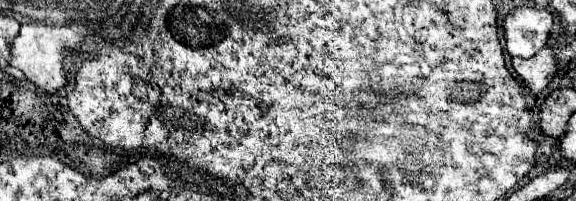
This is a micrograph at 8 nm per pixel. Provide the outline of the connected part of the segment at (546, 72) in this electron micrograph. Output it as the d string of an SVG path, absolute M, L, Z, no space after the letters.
M545 46L541 52L537 52L533 58L513 58L513 68L515 72L523 78L523 82L531 88L531 92L541 92L547 88L551 78L557 72L557 56L553 48Z

